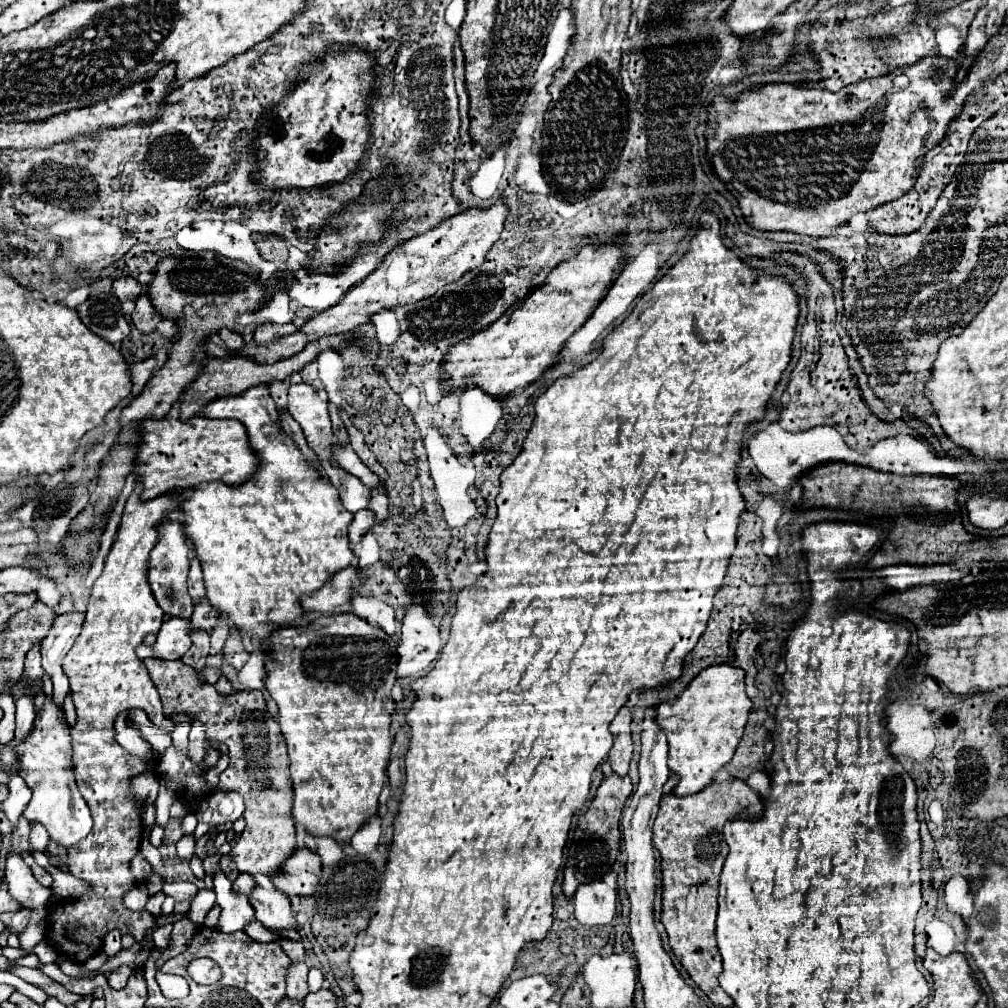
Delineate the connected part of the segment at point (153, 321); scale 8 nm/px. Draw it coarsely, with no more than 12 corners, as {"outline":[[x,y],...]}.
{"outline":[[148,293],[136,299],[132,323],[142,333],[152,333],[162,315]]}

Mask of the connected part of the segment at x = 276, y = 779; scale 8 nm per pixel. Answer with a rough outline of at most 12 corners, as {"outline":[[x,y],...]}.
{"outline":[[182,661],[154,685],[230,749],[246,799],[230,857],[274,877],[296,845],[288,753],[262,691],[220,695]]}

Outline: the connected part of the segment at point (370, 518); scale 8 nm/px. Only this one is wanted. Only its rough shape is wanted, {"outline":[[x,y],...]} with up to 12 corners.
{"outline":[[358,511],[350,523],[350,541],[356,543],[376,523],[374,513]]}

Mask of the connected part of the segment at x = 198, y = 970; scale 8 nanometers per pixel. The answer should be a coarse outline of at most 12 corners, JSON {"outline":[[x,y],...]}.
{"outline":[[208,958],[187,966],[189,976],[200,984],[221,979],[220,967]]}

